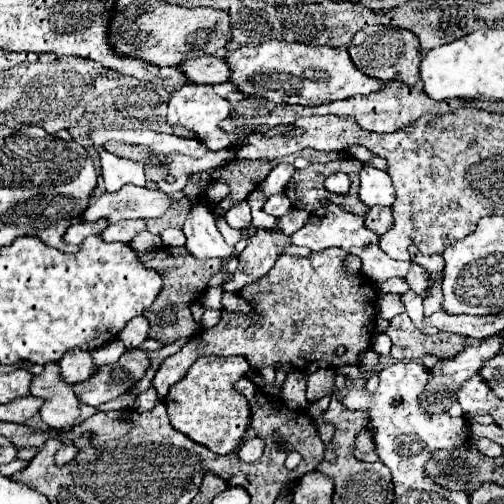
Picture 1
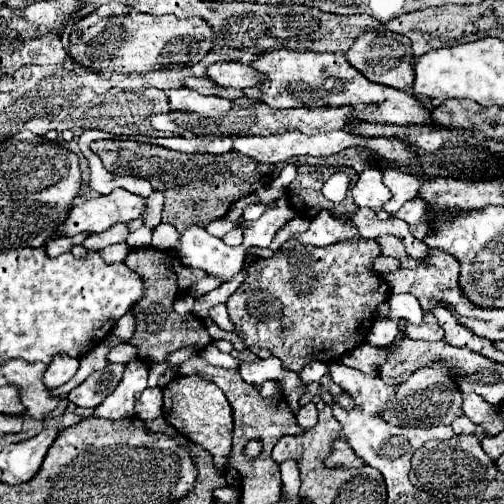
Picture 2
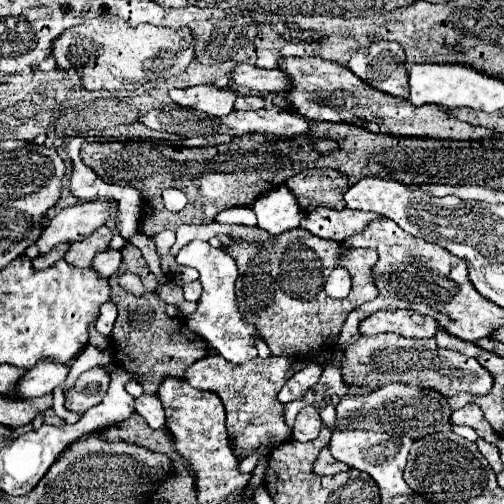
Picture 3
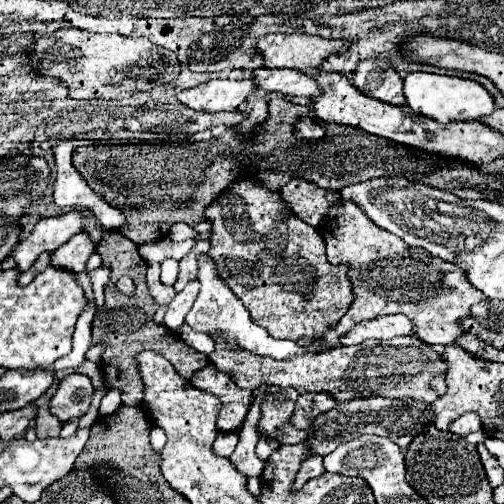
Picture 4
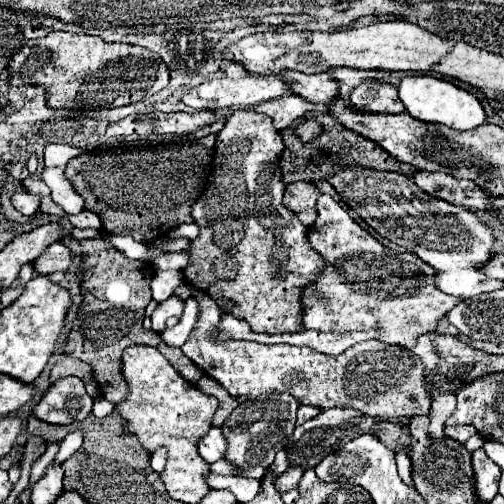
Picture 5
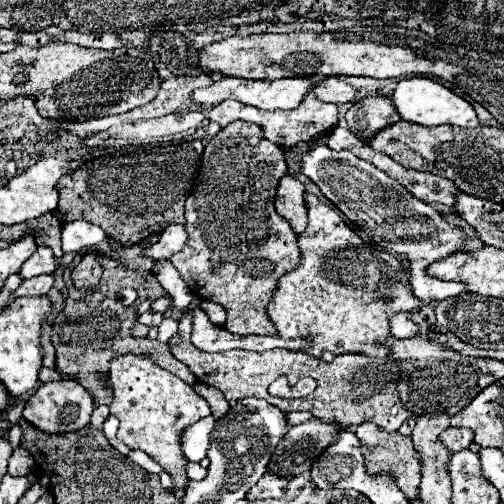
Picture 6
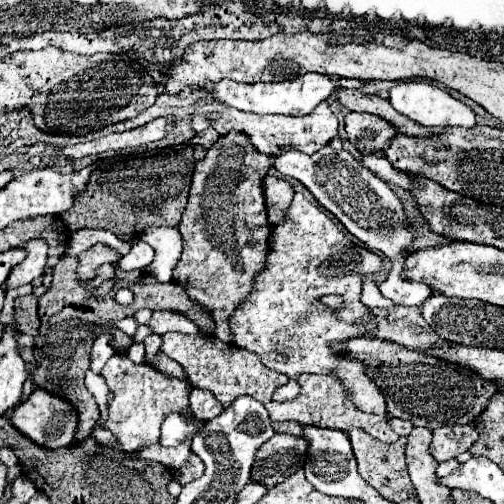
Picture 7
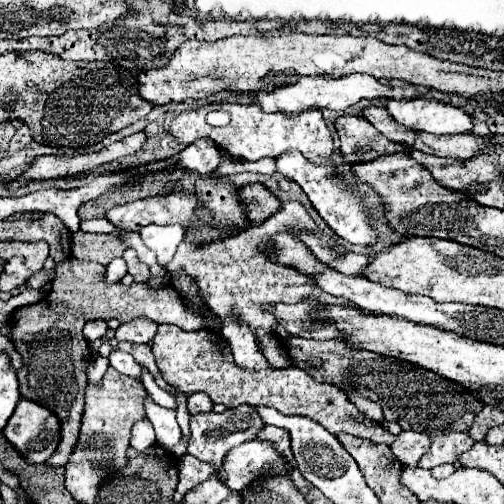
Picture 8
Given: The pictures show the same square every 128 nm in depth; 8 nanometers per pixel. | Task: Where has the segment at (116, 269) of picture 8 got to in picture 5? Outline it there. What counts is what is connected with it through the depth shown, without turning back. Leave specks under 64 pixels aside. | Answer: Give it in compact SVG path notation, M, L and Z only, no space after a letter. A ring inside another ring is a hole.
M192 222L192 224L178 224L176 228L172 228L168 232L168 238L170 240L180 240L180 238L186 238L186 240L194 240L198 236L200 228Z

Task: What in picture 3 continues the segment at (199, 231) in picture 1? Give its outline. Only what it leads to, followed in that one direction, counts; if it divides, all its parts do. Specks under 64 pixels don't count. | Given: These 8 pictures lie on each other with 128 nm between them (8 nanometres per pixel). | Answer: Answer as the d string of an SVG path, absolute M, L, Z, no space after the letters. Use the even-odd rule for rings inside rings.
M194 240L186 244L176 258L178 258L178 264L196 268L200 284L202 284L202 296L198 300L198 308L194 310L194 314L186 318L186 326L194 334L202 336L212 348L218 350L222 358L230 362L244 362L244 360L256 358L256 340L262 340L262 336L258 334L254 324L248 324L242 318L238 310L236 296L234 296L234 280L238 276L236 262L226 252L222 252L220 248L212 248L204 240Z

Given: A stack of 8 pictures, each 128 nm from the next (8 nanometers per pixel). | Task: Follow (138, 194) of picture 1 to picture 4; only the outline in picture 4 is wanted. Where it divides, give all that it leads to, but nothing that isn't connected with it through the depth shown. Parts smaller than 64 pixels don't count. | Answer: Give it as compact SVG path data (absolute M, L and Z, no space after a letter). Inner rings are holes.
M68 212L54 218L42 218L32 234L18 242L6 260L14 260L18 272L26 272L42 252L54 252L60 244L68 242L74 234L82 232L82 212Z

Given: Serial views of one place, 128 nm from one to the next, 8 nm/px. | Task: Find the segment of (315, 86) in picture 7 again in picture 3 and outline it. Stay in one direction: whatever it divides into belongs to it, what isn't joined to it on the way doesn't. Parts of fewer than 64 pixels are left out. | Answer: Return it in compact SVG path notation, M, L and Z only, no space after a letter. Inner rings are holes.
M202 84L202 86L182 88L182 90L174 88L170 90L170 98L176 104L200 110L210 116L224 116L234 110L236 94L228 88L218 88L214 84Z

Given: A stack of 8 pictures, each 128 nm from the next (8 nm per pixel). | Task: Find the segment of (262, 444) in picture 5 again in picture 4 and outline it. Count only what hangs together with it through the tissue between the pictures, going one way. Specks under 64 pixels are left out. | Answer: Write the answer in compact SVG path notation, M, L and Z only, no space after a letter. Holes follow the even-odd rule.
M282 388L274 394L268 394L262 404L262 416L258 420L258 436L260 438L276 438L278 444L298 444L304 442L306 432L296 430L290 424L290 418L294 414L298 392L292 392L292 388Z

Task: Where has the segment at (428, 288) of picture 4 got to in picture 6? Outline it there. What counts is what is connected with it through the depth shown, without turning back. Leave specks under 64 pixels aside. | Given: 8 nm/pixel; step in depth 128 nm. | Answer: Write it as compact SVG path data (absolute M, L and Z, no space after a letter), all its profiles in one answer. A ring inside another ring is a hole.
M304 194L304 202L306 202L306 208L308 208L308 226L306 226L306 230L298 236L300 264L298 264L294 270L290 270L288 274L280 276L278 286L276 286L276 290L274 290L274 294L272 294L272 300L270 300L270 304L268 304L268 318L272 320L272 324L274 324L274 328L276 328L276 336L280 336L280 338L310 338L310 346L304 348L304 352L310 354L310 356L314 356L314 358L320 358L320 354L322 354L324 350L328 350L328 352L332 352L332 354L336 354L336 356L340 356L340 354L362 354L362 356L374 356L374 358L376 358L376 356L386 356L386 350L388 350L388 348L384 348L382 344L384 344L384 340L390 338L388 314L394 314L394 312L400 312L400 310L408 312L408 310L412 310L412 308L422 308L422 306L426 306L426 304L420 304L420 300L412 300L412 296L408 296L408 280L404 280L404 264L402 264L394 254L390 254L390 252L386 252L386 250L378 250L378 248L374 248L372 244L366 244L366 242L346 224L342 212L340 212L334 204L322 202L322 200L318 200L316 196L312 196L312 194Z

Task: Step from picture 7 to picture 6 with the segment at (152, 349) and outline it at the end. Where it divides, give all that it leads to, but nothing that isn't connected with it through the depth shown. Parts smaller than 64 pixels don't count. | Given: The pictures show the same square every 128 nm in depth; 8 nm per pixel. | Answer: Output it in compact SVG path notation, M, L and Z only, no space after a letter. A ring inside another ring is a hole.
M164 318L164 320L160 322L160 326L158 326L158 340L168 342L168 340L174 336L176 330L178 330L178 322L176 322L176 320Z

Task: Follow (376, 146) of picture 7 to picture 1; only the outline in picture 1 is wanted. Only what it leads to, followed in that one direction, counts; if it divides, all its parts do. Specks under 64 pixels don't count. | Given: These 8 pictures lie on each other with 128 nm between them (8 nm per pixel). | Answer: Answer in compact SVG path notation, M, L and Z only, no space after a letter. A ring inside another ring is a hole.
M368 26L360 32L356 32L354 40L348 46L348 54L358 70L364 74L378 78L382 82L390 80L400 80L408 86L418 86L420 82L420 44L416 36L408 30L402 28L392 28L392 26Z

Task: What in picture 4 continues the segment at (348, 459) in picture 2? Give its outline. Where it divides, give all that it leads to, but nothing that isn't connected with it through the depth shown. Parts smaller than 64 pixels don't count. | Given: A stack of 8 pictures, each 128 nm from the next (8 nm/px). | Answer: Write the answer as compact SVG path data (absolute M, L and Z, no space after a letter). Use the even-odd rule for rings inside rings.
M310 456L300 464L300 470L294 476L294 484L292 484L292 492L298 492L304 482L308 482L310 478L316 478L324 474L324 466L322 466L322 458L320 456Z

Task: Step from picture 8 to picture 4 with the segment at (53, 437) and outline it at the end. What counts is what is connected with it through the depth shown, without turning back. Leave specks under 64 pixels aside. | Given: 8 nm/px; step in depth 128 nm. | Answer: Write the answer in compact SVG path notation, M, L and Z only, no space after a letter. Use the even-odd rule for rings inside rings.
M70 374L62 378L56 394L50 400L50 414L60 422L68 422L70 418L80 418L88 412L90 400L94 394L94 386L84 374Z

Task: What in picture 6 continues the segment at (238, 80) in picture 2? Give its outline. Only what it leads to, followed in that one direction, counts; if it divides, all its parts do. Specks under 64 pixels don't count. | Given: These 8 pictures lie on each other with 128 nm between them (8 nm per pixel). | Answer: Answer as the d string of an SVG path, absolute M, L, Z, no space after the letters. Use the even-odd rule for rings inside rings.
M332 76L332 78L324 78L316 84L314 94L318 96L318 100L324 102L334 102L334 104L346 104L346 102L356 102L356 94L358 90L352 88L350 84L342 82L340 78Z

